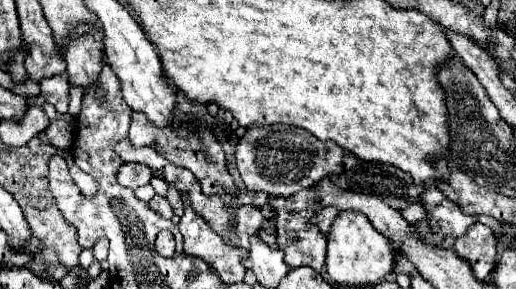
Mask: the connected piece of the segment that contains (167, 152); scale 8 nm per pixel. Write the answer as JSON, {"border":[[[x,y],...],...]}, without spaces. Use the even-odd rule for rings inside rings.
{"border":[[[132,113],[132,125],[130,125],[128,137],[132,139],[134,145],[148,145],[154,151],[158,151],[160,155],[164,155],[168,161],[190,169],[194,173],[194,177],[200,181],[202,193],[206,197],[220,197],[222,203],[226,207],[230,207],[232,211],[236,211],[240,207],[240,203],[238,203],[240,191],[238,191],[232,175],[226,169],[224,149],[220,145],[218,135],[214,133],[214,129],[206,121],[200,121],[194,115],[182,115],[182,117],[176,117],[172,125],[156,127],[142,113]]]}

